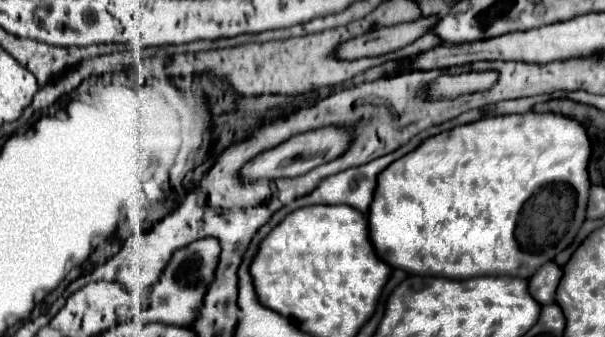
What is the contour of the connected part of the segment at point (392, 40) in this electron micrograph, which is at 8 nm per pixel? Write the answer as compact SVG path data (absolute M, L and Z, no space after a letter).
M437 16L419 18L409 24L395 24L389 28L375 28L363 36L351 38L333 52L337 60L357 60L365 56L381 56L387 52L393 52L397 48L403 48L411 42L415 42L421 34L431 32L437 24Z

